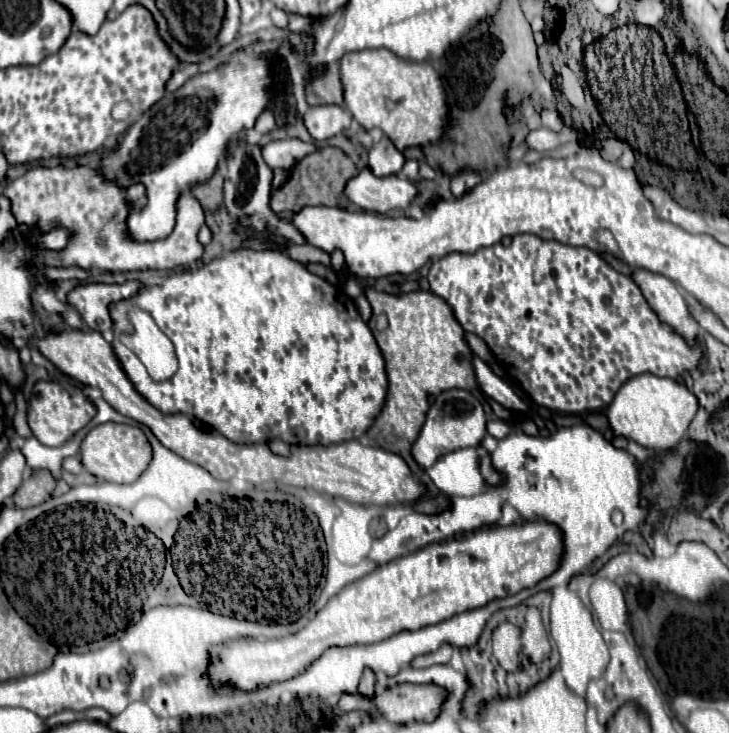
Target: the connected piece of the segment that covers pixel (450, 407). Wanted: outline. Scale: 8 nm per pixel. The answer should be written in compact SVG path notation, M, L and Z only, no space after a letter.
M451 389L441 393L435 403L431 405L429 413L427 413L427 421L413 445L413 459L429 469L433 467L443 455L457 451L457 449L465 449L465 447L479 447L483 437L487 435L485 431L485 411L483 405L479 403L479 399L475 395L471 395L469 391L463 389Z

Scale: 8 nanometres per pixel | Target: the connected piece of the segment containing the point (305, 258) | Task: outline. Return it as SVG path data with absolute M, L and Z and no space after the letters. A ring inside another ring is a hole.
M305 243L305 245L289 245L289 249L287 249L287 253L295 259L295 261L299 261L299 263L323 263L323 265L327 265L327 267L331 267L331 255L329 253L325 253L323 249L317 249L315 245L309 245L309 243Z

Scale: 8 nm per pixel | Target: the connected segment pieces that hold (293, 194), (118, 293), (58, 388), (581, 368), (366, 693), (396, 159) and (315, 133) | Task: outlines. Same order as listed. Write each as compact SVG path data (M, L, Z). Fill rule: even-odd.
M323 147L321 151L309 153L305 159L301 159L293 169L291 177L285 181L283 187L275 189L271 195L271 209L275 213L293 215L299 213L307 205L329 205L329 207L345 207L341 205L341 195L351 177L357 175L355 163L335 147Z
M125 281L123 285L103 285L103 283L79 285L69 293L69 303L73 303L79 309L89 329L109 333L113 329L109 305L121 299L131 299L143 287L145 285L139 281Z
M39 381L33 387L29 407L27 407L27 419L29 419L29 427L35 439L49 447L59 447L67 443L77 431L81 431L95 417L95 413L97 409L93 401L83 397L81 391L71 395L61 383L55 383L55 381Z
M521 233L513 237L509 247L497 243L477 253L449 253L433 261L427 279L431 291L451 305L463 329L479 335L507 371L513 369L513 377L537 405L555 411L603 409L627 379L641 373L679 377L683 369L695 373L697 363L705 357L703 347L689 347L683 337L657 319L631 277L617 273L599 253L587 247L571 247Z
M365 669L363 671L363 677L359 681L359 687L357 687L357 693L365 699L371 699L373 697L373 687L375 687L375 675L371 669Z
M383 137L379 143L375 143L369 151L367 157L369 169L377 175L377 177L385 177L385 175L395 175L401 171L405 157L403 153L391 143L389 137Z
M319 105L311 107L305 113L305 127L309 129L311 137L315 141L325 141L331 139L351 125L351 113L347 113L343 107L337 105Z

